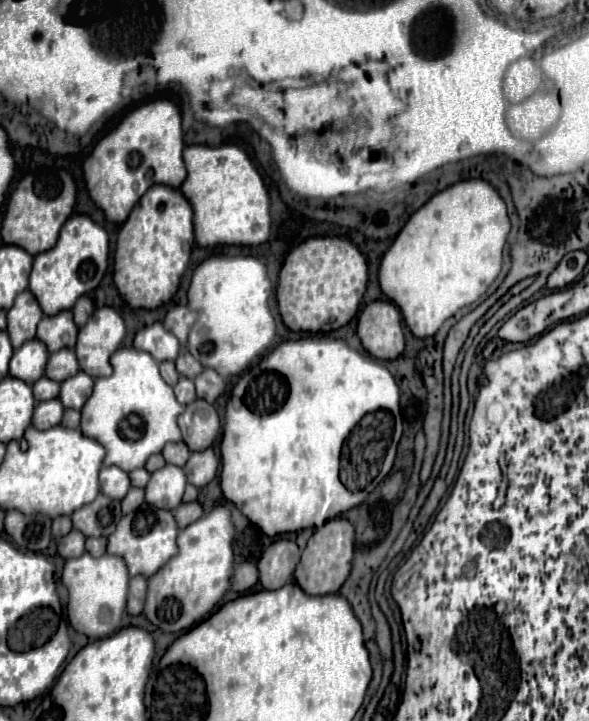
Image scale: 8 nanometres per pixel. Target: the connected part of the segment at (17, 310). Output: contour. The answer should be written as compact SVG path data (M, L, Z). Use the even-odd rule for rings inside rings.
M24 290L16 296L14 306L8 310L8 334L14 350L36 336L36 326L42 316L40 304L30 290Z

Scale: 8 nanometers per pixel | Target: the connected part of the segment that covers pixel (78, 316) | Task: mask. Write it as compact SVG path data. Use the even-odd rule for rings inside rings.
M88 296L80 298L80 300L76 302L76 306L72 308L76 326L84 326L84 322L86 322L86 320L88 320L88 316L92 314L92 310L94 310L94 302L92 302L92 298L88 298Z

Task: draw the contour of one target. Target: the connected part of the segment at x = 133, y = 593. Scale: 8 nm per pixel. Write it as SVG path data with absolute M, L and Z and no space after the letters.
M134 576L130 578L128 586L128 614L138 616L144 608L144 598L146 598L146 578Z

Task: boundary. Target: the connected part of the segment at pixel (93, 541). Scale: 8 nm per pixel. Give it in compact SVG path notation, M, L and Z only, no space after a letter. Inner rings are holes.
M88 538L86 540L86 550L92 556L102 556L106 552L106 538Z

